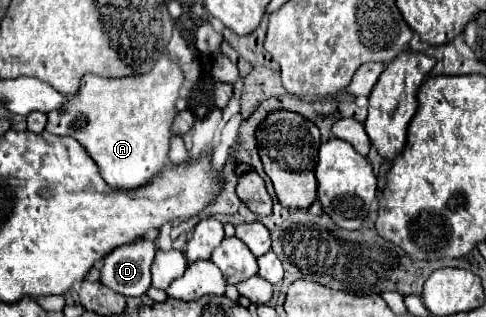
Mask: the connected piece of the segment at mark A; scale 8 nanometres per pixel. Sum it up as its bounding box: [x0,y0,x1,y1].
[47,54,183,190]

